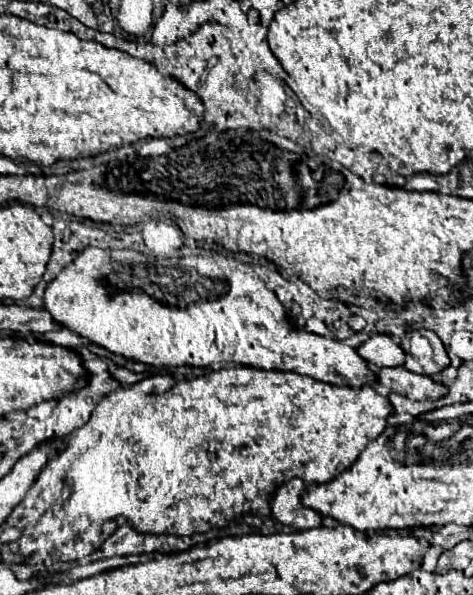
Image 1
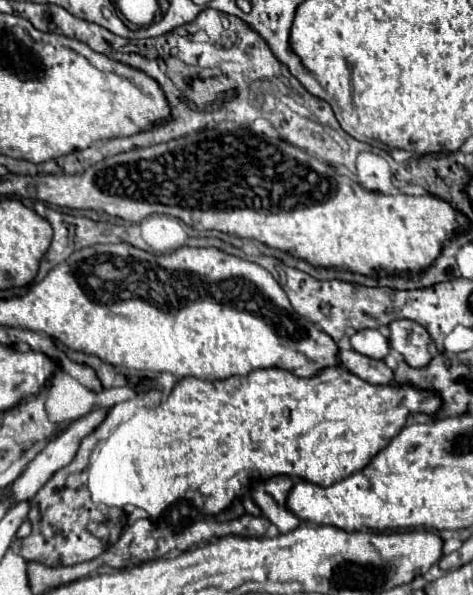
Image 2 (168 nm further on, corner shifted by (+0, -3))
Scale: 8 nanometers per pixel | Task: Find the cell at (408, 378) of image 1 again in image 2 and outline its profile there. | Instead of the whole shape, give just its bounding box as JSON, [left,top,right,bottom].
[339,351,395,385]

